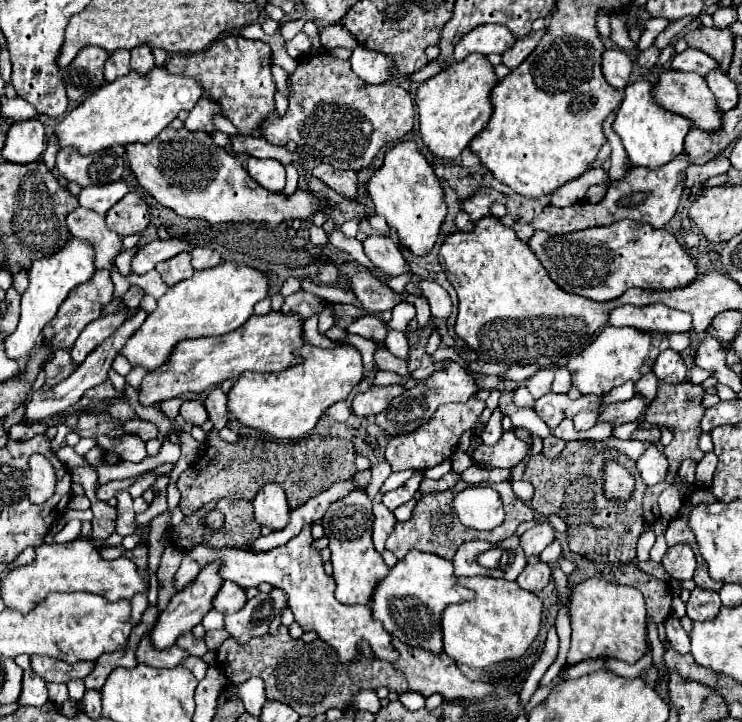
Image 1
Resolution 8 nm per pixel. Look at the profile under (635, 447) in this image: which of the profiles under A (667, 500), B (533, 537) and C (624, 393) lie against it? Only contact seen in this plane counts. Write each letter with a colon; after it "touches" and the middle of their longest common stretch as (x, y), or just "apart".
A: apart
B: apart
C: apart

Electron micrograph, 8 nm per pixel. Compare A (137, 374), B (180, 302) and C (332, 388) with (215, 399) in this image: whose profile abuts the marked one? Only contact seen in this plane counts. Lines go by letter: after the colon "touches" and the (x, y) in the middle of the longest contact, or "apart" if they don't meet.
A: apart
B: apart
C: touches (226, 407)

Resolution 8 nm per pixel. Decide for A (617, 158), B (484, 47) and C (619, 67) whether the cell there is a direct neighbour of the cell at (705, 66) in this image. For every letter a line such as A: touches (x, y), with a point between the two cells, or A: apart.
A: apart
B: apart
C: apart

